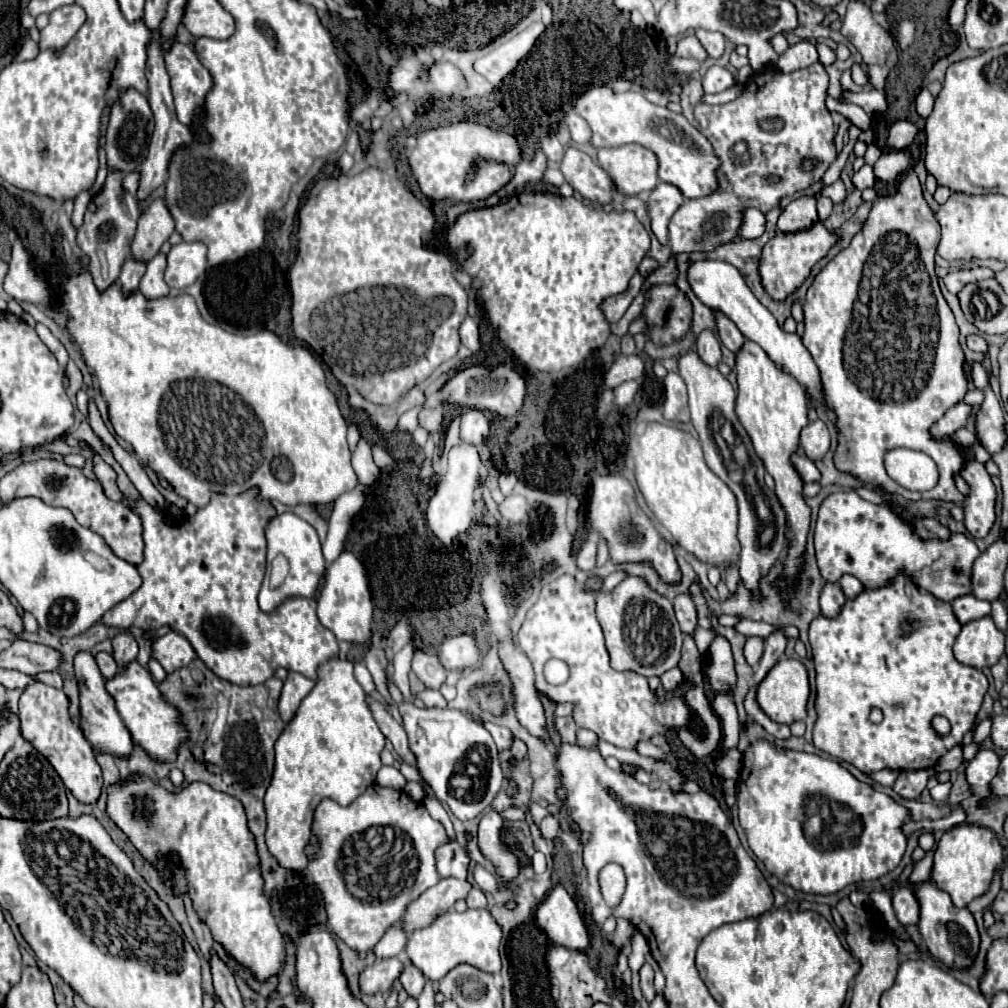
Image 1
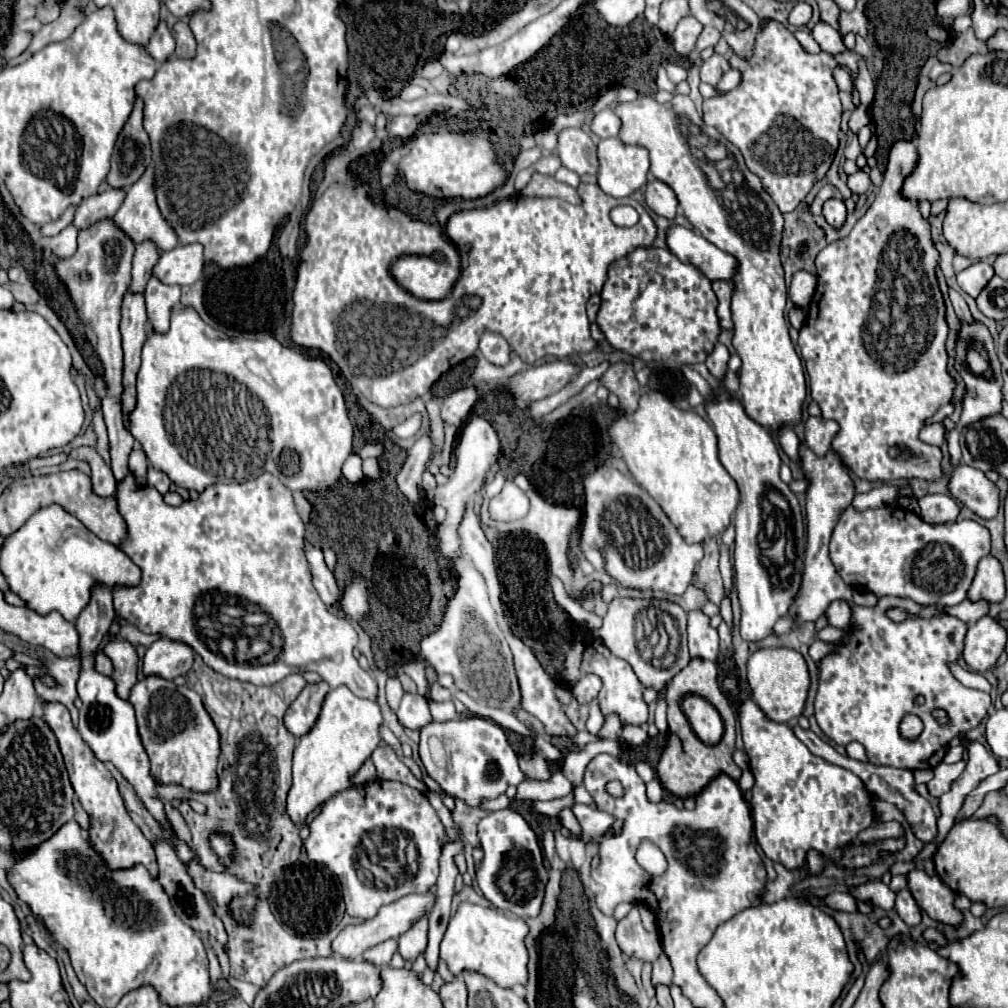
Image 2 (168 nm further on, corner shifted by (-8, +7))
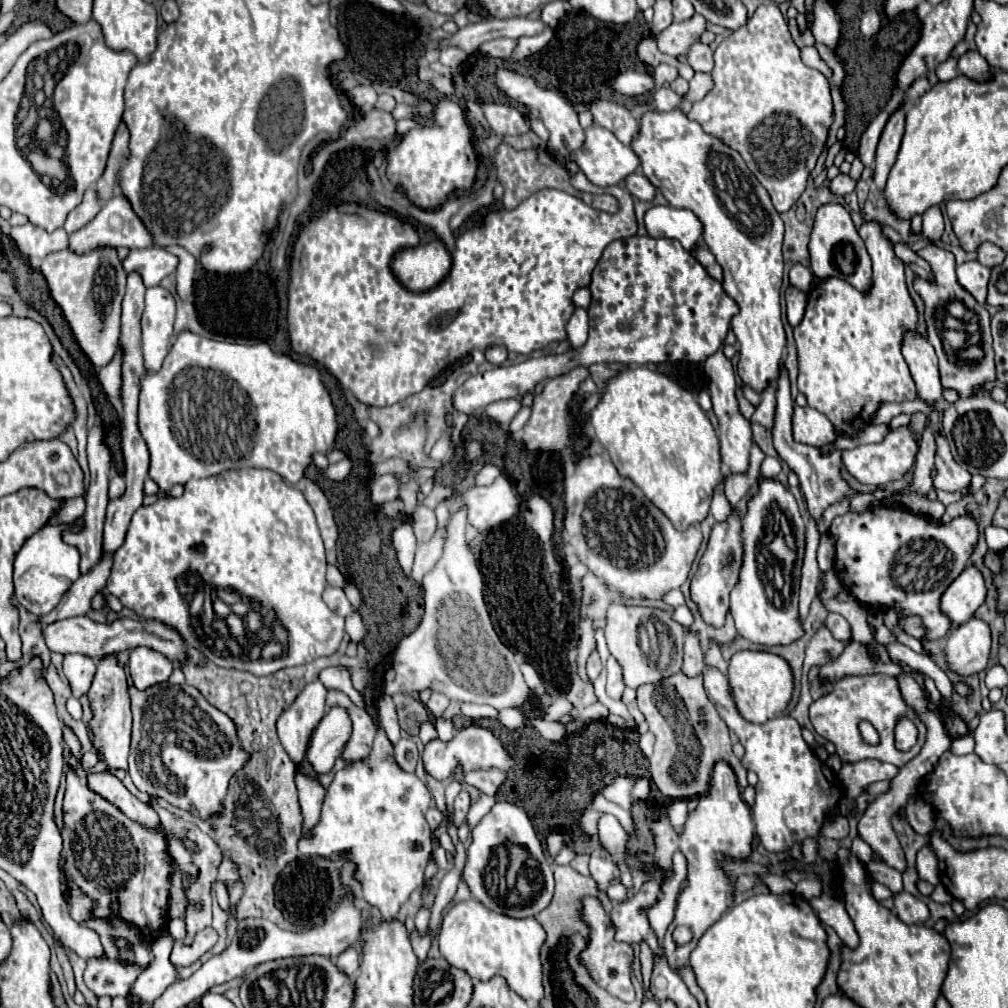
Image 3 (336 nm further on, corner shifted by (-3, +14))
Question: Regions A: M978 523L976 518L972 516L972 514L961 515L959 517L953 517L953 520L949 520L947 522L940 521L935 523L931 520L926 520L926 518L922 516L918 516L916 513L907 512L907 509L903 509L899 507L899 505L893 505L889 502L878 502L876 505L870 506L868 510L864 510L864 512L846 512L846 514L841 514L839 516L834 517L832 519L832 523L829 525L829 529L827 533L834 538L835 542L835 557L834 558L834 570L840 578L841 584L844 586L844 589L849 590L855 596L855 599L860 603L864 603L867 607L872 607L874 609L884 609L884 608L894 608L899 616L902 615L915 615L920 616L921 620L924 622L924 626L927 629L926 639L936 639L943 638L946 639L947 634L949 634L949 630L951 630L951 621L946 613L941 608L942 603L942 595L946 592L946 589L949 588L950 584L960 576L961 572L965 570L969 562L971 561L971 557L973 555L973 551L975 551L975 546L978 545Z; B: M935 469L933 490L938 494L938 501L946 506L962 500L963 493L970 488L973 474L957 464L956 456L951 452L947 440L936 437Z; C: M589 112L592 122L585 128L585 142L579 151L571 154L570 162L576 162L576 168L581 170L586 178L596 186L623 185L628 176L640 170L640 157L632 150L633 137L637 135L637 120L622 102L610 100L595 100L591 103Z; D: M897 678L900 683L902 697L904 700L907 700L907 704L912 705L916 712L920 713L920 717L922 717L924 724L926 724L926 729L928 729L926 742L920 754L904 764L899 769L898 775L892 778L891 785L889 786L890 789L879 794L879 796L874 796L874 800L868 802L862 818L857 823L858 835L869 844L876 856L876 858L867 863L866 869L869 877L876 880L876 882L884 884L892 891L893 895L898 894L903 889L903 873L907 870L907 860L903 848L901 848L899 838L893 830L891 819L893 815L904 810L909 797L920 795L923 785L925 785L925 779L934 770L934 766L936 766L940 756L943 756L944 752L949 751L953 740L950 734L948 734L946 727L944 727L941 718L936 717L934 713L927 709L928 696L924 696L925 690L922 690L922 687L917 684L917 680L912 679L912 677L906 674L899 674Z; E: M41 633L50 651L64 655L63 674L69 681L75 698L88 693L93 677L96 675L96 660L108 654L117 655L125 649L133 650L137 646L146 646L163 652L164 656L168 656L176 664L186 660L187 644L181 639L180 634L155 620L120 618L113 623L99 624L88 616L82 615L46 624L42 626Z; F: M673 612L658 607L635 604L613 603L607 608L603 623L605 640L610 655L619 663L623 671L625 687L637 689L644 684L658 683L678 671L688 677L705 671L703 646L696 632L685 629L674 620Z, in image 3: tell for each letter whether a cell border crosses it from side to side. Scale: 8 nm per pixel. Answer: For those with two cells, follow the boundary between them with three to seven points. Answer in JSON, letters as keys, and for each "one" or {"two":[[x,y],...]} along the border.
{"A":"one","B":{"two":[[933,488],[937,487],[948,492],[960,491],[962,493]]},"C":{"two":[[591,124],[605,127],[621,141],[630,145]]},"D":{"two":[[876,858],[880,858],[902,873]]},"E":{"two":[[64,655],[75,652],[83,653],[90,655],[95,660]]},"F":{"two":[[686,630],[682,643],[681,670]]}}

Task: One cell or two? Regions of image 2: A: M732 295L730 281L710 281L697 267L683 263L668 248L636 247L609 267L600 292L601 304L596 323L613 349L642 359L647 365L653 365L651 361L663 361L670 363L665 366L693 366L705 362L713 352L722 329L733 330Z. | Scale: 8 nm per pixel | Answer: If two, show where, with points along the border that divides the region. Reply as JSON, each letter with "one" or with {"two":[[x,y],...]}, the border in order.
{"A":{"two":[[712,281],[712,291],[717,300],[716,313],[722,328]]}}

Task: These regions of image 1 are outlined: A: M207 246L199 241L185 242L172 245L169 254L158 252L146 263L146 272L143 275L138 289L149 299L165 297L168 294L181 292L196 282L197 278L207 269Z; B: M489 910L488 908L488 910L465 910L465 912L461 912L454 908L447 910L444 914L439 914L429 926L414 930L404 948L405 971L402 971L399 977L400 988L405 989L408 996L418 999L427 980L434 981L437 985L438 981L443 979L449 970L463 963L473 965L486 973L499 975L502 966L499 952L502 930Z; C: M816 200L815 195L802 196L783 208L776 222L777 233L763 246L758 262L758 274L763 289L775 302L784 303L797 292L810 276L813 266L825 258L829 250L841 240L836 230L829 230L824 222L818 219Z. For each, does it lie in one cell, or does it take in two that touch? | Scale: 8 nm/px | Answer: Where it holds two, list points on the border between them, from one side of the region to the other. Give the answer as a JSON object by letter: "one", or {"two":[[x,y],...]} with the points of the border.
{"A":{"two":[[166,256],[163,278],[173,293]]},"B":{"two":[[405,960],[409,960],[426,980]]},"C":{"two":[[817,218],[806,229],[798,229],[792,232],[777,232]]}}

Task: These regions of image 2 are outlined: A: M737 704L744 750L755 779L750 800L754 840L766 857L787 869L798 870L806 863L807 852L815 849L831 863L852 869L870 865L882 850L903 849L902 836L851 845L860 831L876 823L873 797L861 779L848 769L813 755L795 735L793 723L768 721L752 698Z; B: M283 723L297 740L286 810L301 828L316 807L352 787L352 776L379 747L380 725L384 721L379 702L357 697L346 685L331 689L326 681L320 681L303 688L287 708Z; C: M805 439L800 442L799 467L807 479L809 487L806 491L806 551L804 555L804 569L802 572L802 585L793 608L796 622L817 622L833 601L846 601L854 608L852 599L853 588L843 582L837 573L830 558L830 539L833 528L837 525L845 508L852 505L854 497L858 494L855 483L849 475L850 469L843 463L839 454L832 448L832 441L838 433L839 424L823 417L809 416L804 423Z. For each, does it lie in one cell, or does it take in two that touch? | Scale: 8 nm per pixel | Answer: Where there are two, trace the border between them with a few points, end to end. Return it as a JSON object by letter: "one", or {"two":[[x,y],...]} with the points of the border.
{"A":"one","B":{"two":[[330,688],[321,701],[321,707],[313,725],[297,740]]},"C":{"two":[[804,442],[818,456],[823,456],[831,447]]}}

